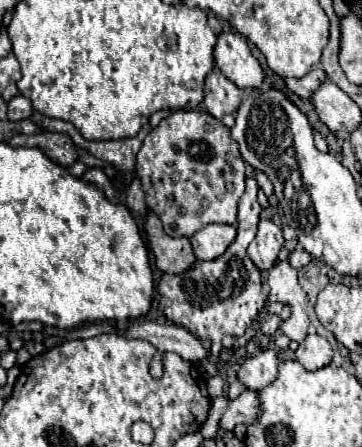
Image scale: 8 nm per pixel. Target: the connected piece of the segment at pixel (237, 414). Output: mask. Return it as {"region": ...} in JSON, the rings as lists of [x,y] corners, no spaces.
{"region":[[[245,389],[235,401],[229,403],[227,411],[219,419],[219,429],[233,431],[233,427],[239,423],[245,423],[245,425],[251,423],[257,417],[257,407],[259,407],[257,393]]]}

